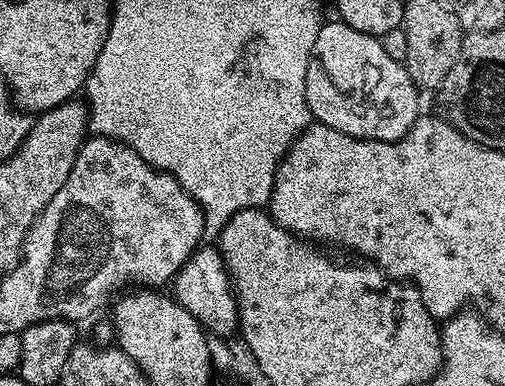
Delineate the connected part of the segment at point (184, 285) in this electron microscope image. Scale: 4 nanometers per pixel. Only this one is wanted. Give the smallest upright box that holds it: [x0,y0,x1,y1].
[173,246,239,337]

